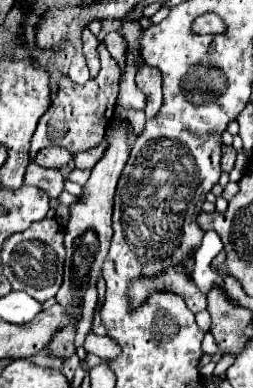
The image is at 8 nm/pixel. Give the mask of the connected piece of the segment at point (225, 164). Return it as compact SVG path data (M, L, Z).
M224 145L222 147L222 171L230 173L232 167L234 167L234 161L236 161L236 149Z

